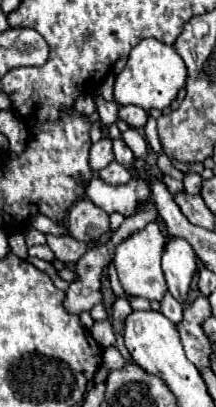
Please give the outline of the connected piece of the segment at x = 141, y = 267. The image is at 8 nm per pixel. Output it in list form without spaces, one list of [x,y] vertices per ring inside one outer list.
[[[157,222],[147,224],[145,230],[131,234],[127,240],[123,240],[117,250],[115,250],[115,258],[113,264],[117,268],[121,286],[125,288],[127,294],[133,296],[143,296],[147,300],[157,300],[161,302],[165,292],[167,292],[167,282],[163,278],[163,270],[161,270],[161,256],[165,250],[165,236],[159,230]]]

